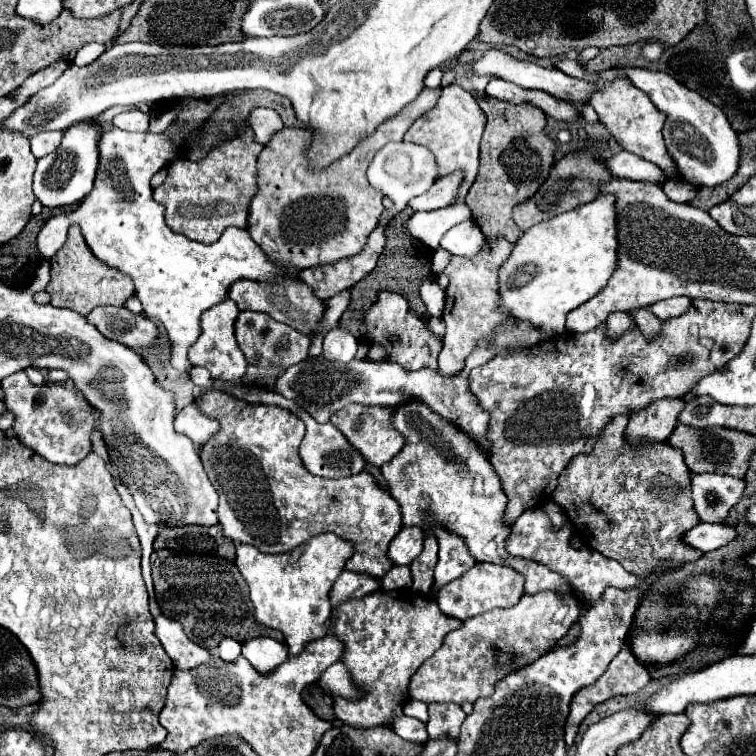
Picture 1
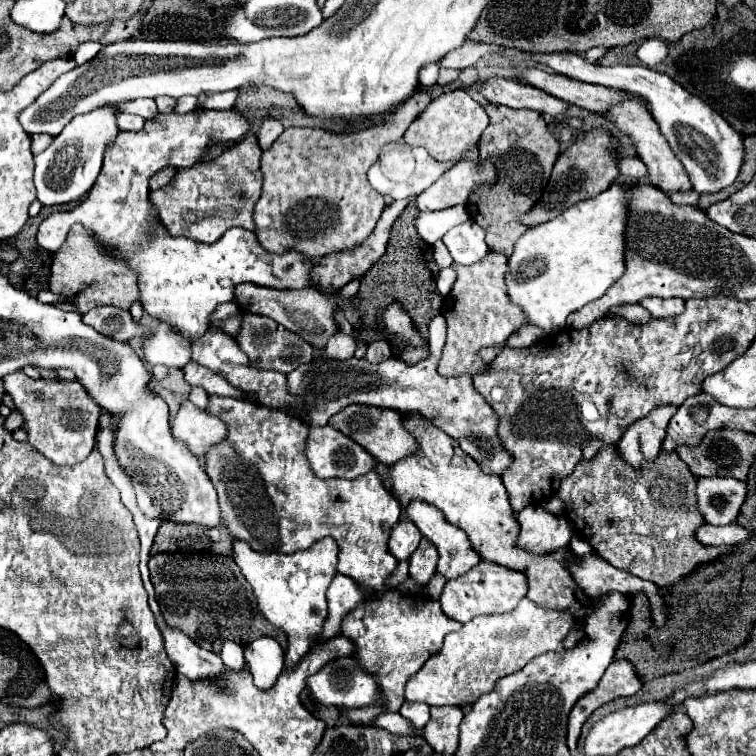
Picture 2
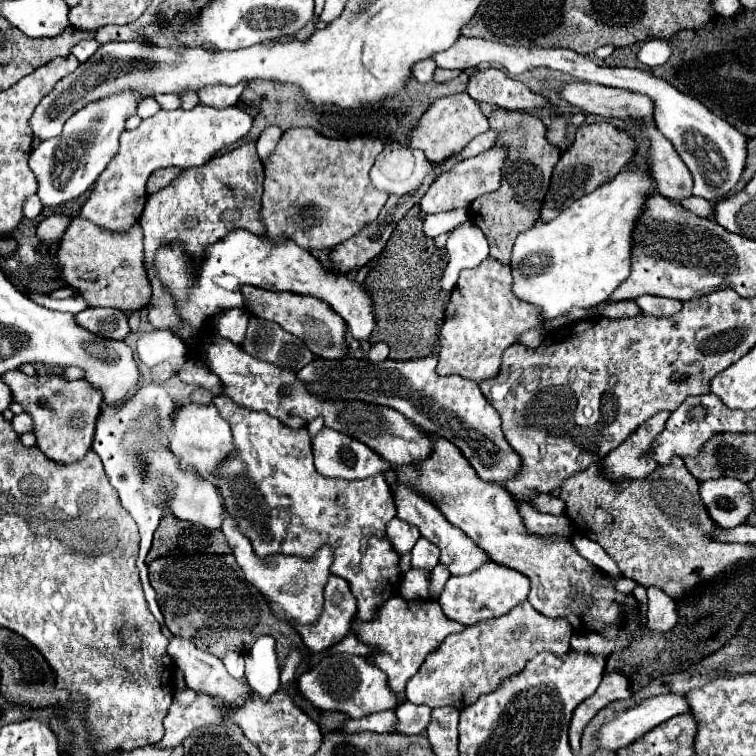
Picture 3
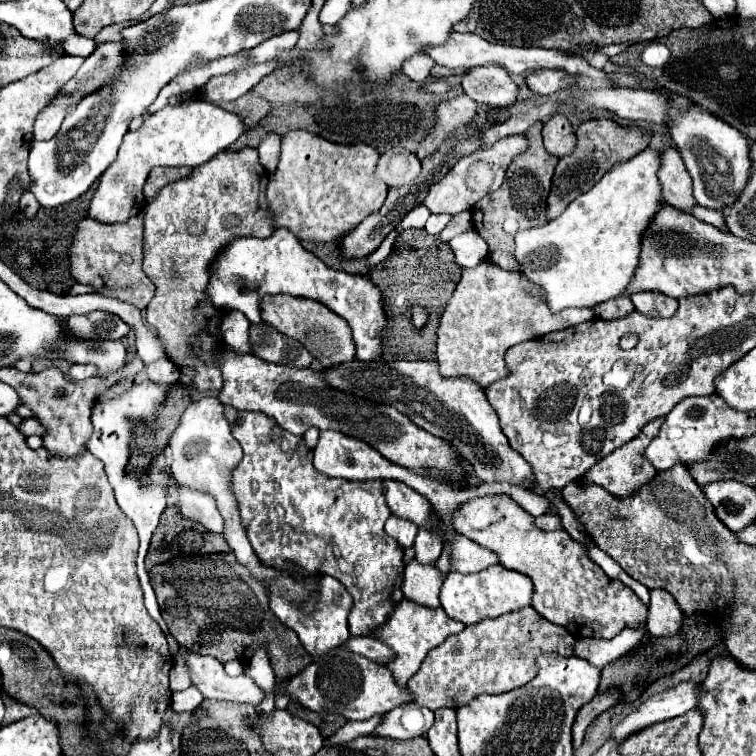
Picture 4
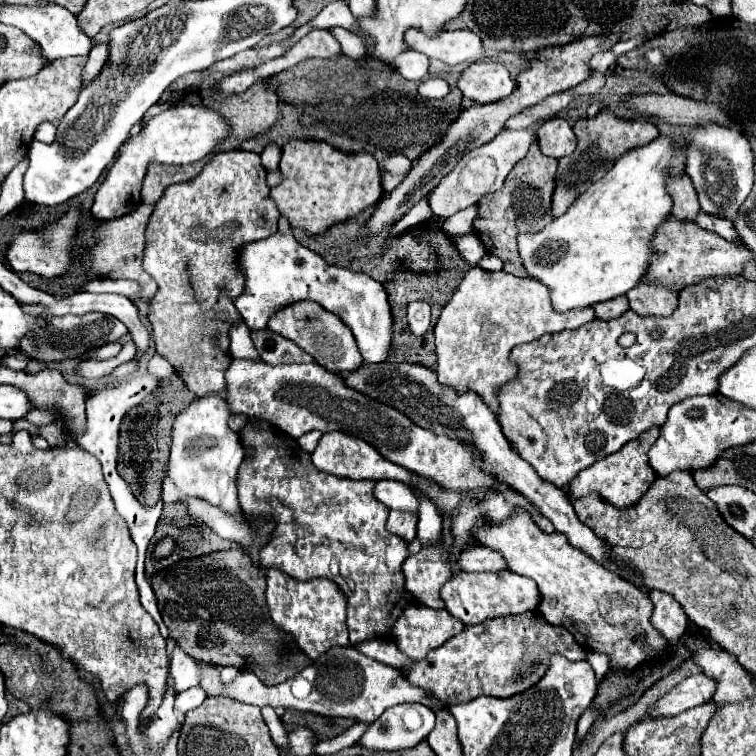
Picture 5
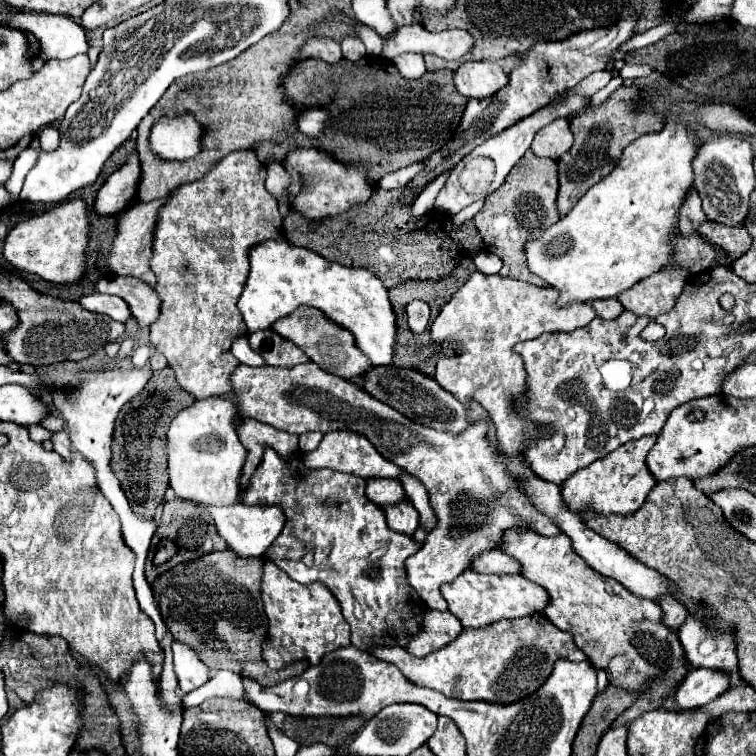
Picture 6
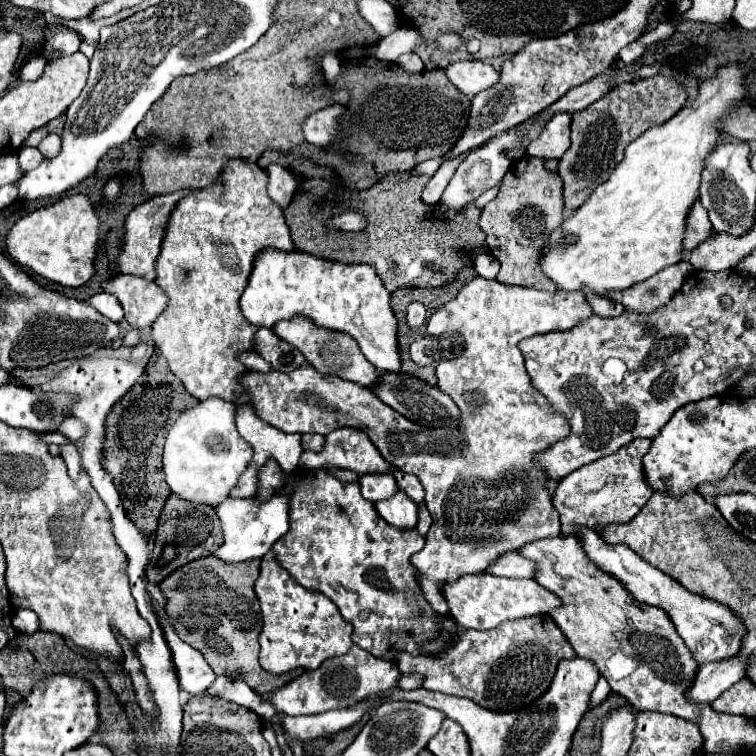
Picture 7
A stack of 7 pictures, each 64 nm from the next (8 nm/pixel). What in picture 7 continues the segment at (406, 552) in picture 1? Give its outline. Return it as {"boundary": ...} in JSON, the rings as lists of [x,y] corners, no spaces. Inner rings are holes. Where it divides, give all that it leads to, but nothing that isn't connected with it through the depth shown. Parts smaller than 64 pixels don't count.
{"boundary":[[[398,490],[398,494],[394,494],[392,498],[388,500],[382,500],[376,504],[376,510],[378,514],[394,528],[398,530],[412,530],[416,528],[416,522],[418,522],[418,508],[416,504],[404,494]]]}

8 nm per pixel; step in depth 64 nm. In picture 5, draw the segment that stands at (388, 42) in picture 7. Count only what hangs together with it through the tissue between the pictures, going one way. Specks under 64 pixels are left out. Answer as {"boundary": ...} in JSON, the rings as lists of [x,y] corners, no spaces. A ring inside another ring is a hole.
{"boundary":[[[408,30],[406,42],[412,46],[412,50],[442,60],[448,66],[456,66],[462,62],[472,64],[486,58],[484,44],[480,44],[480,38],[468,30],[444,32],[438,38],[428,38],[418,30]]]}

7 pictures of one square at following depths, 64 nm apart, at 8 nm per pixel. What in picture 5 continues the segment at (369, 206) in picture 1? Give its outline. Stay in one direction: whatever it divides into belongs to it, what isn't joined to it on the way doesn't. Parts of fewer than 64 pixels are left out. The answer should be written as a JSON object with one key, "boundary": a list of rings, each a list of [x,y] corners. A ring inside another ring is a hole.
{"boundary":[[[288,140],[282,146],[280,174],[282,182],[270,190],[278,212],[288,218],[292,228],[312,234],[328,232],[332,224],[342,224],[344,220],[358,216],[384,196],[382,176],[374,156],[368,156],[368,152],[348,156],[348,152],[340,152],[338,148],[318,140]]]}

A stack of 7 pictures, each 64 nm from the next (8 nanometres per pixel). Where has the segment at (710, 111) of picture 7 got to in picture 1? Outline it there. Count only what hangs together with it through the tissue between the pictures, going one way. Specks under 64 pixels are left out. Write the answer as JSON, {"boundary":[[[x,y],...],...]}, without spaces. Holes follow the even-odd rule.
{"boundary":[[[598,196],[596,200],[578,206],[570,212],[554,216],[552,220],[544,220],[530,230],[526,230],[518,242],[514,244],[508,260],[502,264],[498,272],[498,294],[500,304],[498,310],[508,312],[514,318],[530,320],[546,330],[564,330],[566,314],[592,296],[596,296],[612,276],[616,268],[616,212],[614,212],[614,196]]]}

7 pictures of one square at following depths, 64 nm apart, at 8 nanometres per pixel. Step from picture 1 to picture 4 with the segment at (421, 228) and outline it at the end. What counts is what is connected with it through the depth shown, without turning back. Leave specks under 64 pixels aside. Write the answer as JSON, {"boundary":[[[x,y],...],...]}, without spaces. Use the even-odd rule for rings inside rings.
{"boundary":[[[432,214],[432,216],[428,218],[424,230],[426,230],[428,234],[432,234],[432,236],[438,236],[438,234],[448,226],[448,222],[450,222],[452,218],[454,218],[454,216],[448,216],[448,214]]]}

